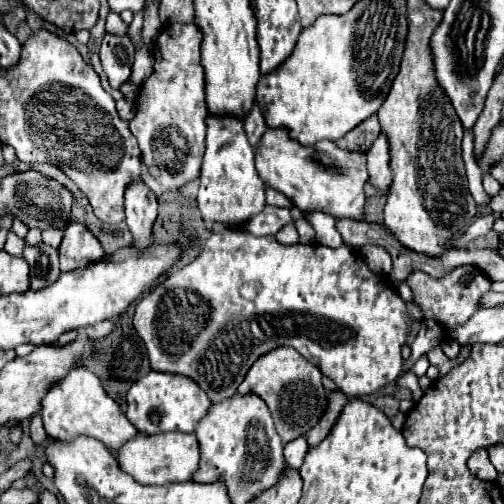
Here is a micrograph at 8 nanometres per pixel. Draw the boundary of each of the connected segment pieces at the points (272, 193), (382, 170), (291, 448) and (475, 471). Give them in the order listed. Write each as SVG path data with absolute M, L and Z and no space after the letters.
M267 188L265 194L267 194L267 204L285 206L285 208L291 208L291 206L293 206L293 202L289 202L289 198L285 198L281 192L277 192L277 190L273 190L273 188Z
M383 132L367 152L367 170L369 170L369 184L375 186L379 192L387 192L393 176L389 170L389 144Z
M301 436L301 438L295 438L293 442L285 444L285 460L289 462L289 466L293 468L299 468L303 464L303 458L305 458L305 452L307 452L307 436Z
M479 448L477 452L473 452L473 456L467 462L469 470L473 476L481 478L481 480L495 480L497 478L497 470L489 460L489 452L485 448Z

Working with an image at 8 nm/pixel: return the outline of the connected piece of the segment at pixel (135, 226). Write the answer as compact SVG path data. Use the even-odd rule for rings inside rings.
M139 178L125 188L125 222L133 234L133 246L145 248L151 244L151 228L157 218L157 196Z

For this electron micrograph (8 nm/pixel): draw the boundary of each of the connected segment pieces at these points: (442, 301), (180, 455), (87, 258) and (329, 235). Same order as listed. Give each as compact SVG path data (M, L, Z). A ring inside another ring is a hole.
M459 266L445 274L445 278L429 278L429 274L421 274L421 270L415 270L405 282L413 290L413 302L421 308L423 318L435 320L445 330L445 336L449 336L455 326L465 324L473 316L473 312L481 308L481 296L491 292L493 284L487 274L475 270L473 266Z
M165 432L157 436L139 434L117 452L117 462L127 474L131 474L141 484L169 484L169 482L191 480L199 466L199 454L201 452L199 452L199 442L195 432L191 434Z
M81 222L67 224L63 240L59 244L61 272L83 268L91 262L101 260L103 256L105 256L105 252L101 248L101 244Z
M311 212L311 214L305 214L305 220L315 228L319 244L331 246L331 248L343 246L343 238L335 228L335 218L333 216L325 216L321 212Z

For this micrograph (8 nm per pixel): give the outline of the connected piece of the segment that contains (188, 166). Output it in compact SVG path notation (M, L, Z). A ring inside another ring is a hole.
M193 22L163 26L153 52L155 70L139 90L135 118L129 124L133 136L139 140L143 162L147 164L151 176L165 190L181 190L187 182L197 178L201 170L201 154L205 152L205 114L209 110L205 102L205 72L201 66L201 32Z

